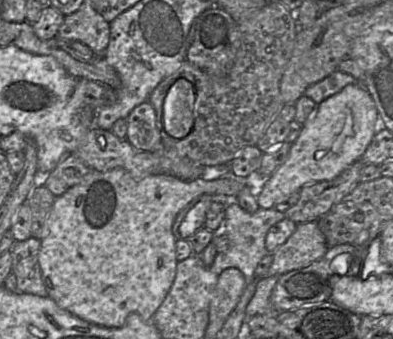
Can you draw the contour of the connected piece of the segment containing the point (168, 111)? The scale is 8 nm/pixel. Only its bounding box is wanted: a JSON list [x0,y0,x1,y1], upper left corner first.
[162,78,194,139]

